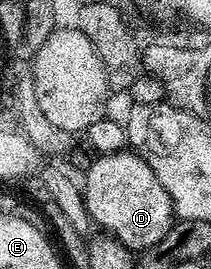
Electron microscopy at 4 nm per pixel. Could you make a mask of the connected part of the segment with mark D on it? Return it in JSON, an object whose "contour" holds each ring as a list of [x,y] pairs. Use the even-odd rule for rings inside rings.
{"contour":[[[120,152],[117,154],[100,154],[94,159],[96,162],[87,170],[87,183],[82,183],[82,194],[87,210],[91,214],[91,221],[100,231],[106,232],[121,244],[125,244],[132,252],[142,252],[153,248],[165,235],[171,231],[176,221],[175,209],[171,203],[169,192],[161,188],[161,180],[149,168],[145,159],[134,152]]]}

